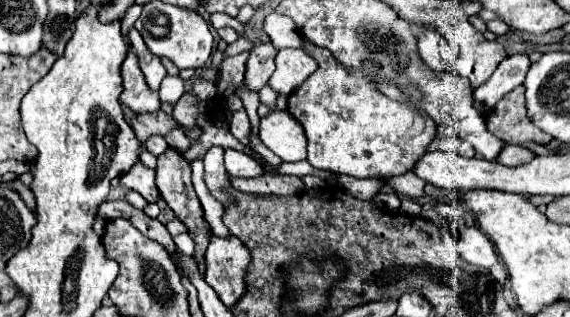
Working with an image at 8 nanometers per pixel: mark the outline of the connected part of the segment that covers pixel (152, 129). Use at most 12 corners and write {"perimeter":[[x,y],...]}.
{"perimeter":[[164,112],[136,114],[132,128],[144,142],[152,134],[164,136],[176,122]]}

